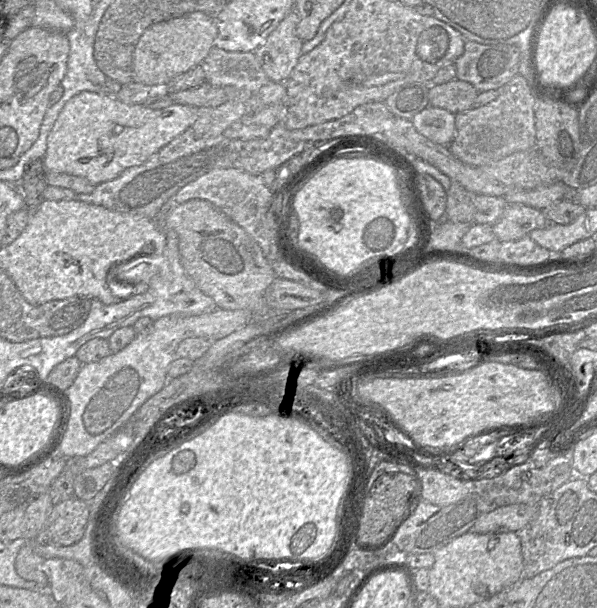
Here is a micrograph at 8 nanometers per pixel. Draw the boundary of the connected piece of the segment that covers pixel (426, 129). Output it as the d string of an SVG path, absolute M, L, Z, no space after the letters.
M428 106L411 122L421 135L440 145L449 146L456 135L455 114L442 108Z

